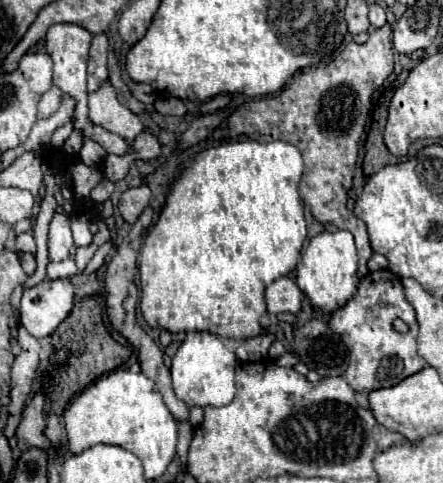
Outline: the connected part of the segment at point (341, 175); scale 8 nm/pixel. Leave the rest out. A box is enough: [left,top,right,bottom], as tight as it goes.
[211,24,393,276]

